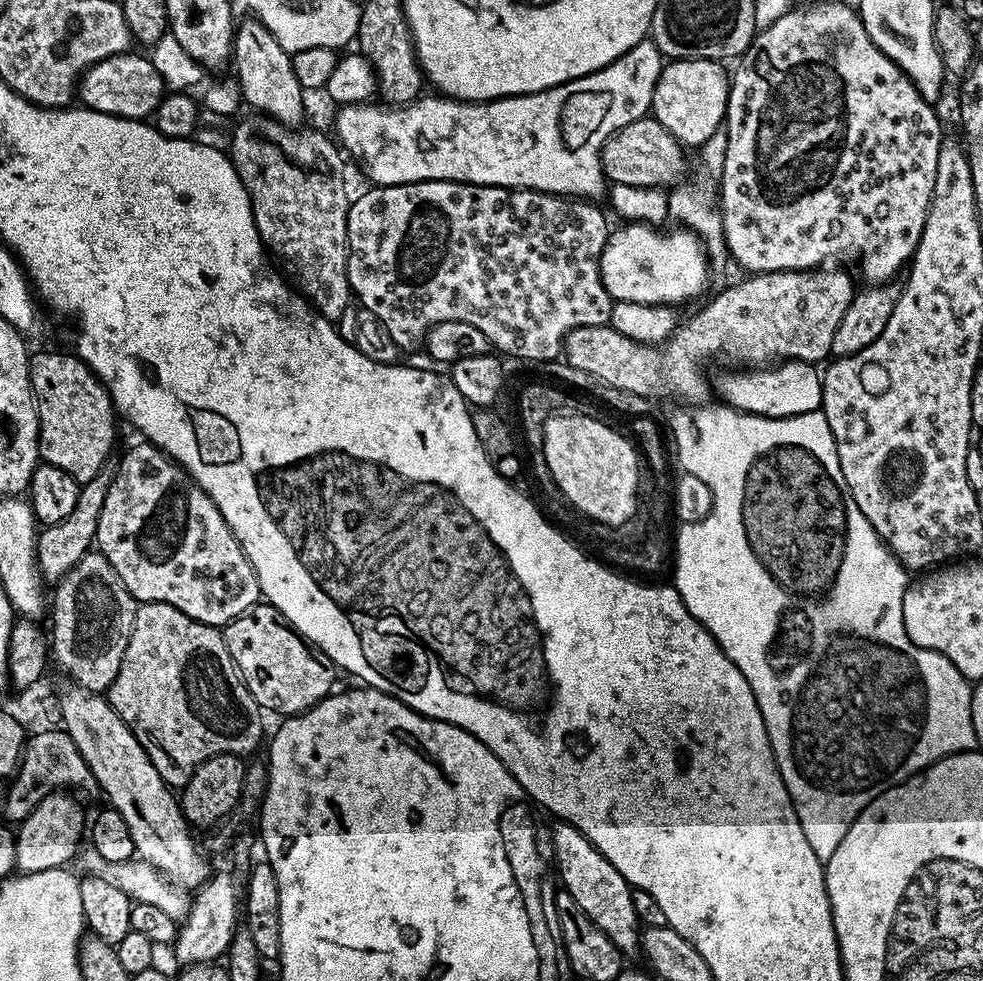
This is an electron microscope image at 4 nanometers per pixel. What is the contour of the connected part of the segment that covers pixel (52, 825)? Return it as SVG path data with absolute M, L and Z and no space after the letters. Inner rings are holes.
M64 790L52 792L46 798L42 798L42 802L38 802L38 806L34 806L34 810L25 820L19 821L18 831L15 833L15 871L17 873L62 868L69 863L67 860L72 855L72 859L77 855L78 849L81 847L80 835L83 832L85 835L86 832L86 816L84 820L83 810L67 796L68 794Z

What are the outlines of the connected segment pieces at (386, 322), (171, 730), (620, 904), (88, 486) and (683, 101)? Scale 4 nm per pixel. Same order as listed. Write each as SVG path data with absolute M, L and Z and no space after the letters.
M423 180L413 184L372 186L369 189L369 192L362 193L357 200L355 197L348 206L348 281L352 287L353 297L358 301L359 307L370 310L370 314L374 314L378 318L378 322L382 322L382 326L386 326L386 330L392 335L394 342L398 342L401 353L408 354L408 352L414 351L415 348L423 349L428 338L428 332L434 326L438 326L440 322L470 322L470 326L478 326L478 330L482 330L482 334L486 334L489 345L505 357L508 355L517 356L520 360L552 360L555 356L559 357L563 353L564 337L570 334L570 330L578 330L578 326L605 326L611 321L614 301L611 294L606 290L606 286L602 286L602 274L600 273L600 259L602 258L602 250L608 241L610 223L608 224L603 210L599 208L601 206L599 203L583 198L556 196L553 192L531 192L529 188L495 188L494 186L482 186L481 184L460 184L456 180Z
M141 603L137 607L134 630L130 634L126 654L122 654L122 666L118 666L118 674L108 688L106 699L108 705L118 714L118 718L122 718L122 722L126 722L126 726L134 734L134 738L138 738L138 742L142 746L142 750L146 750L150 762L154 762L154 770L158 770L160 777L176 790L183 789L184 784L190 782L194 770L202 762L206 762L218 754L234 754L241 758L247 757L247 752L254 751L259 746L260 739L264 736L263 718L265 719L265 717L262 715L261 706L254 698L254 694L250 694L250 690L246 686L234 658L230 658L230 650L226 650L223 631L215 624L198 622L194 618L182 614L182 610L178 610L169 604Z
M556 822L550 832L550 856L554 868L560 871L563 889L589 915L599 929L618 946L621 955L631 958L639 953L640 928L634 910L632 887L622 878L612 863L576 829L573 824Z
M109 458L90 478L90 482L81 484L78 502L74 502L74 510L62 522L47 525L36 538L36 566L45 581L59 582L74 565L80 561L93 547L96 531L98 530L98 518L102 514L102 505L106 502L106 494L116 477L118 467L115 459Z
M668 60L661 67L650 112L679 144L699 149L725 123L730 76L724 68L715 60Z

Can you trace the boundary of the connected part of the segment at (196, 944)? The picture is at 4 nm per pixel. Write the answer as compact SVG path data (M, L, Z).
M231 871L209 875L208 881L195 889L190 900L188 917L179 925L176 933L177 965L211 964L227 953L232 933L238 927L238 909L242 904L242 888L236 885L237 877Z

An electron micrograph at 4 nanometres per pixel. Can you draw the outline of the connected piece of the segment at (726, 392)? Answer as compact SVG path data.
M785 360L775 366L756 366L751 370L724 372L714 388L720 391L725 405L737 408L739 412L749 412L755 416L797 416L814 412L822 402L822 376L816 364L804 360Z

